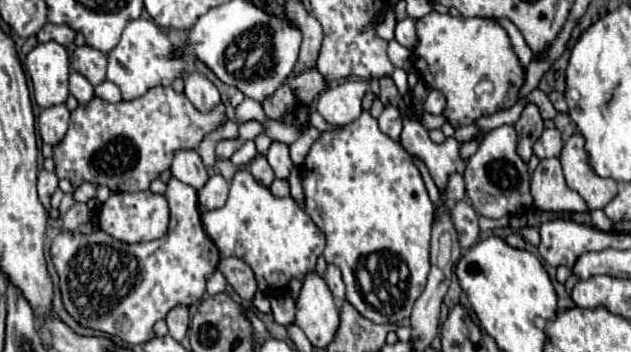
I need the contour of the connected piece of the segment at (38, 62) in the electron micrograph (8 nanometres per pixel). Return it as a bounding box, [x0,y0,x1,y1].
[26,42,70,108]

